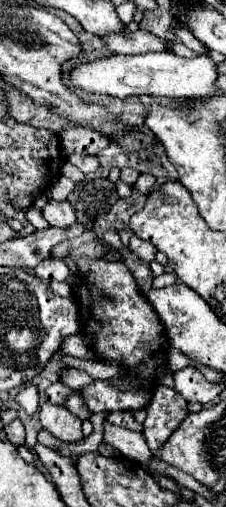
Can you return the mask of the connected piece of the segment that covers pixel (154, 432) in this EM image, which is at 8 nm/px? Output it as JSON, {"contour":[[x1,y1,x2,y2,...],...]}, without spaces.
{"contour":[[162,384,156,386,152,400,146,404,148,416,144,420,144,436,152,452,156,452,188,416,186,406,186,400,178,392]]}

